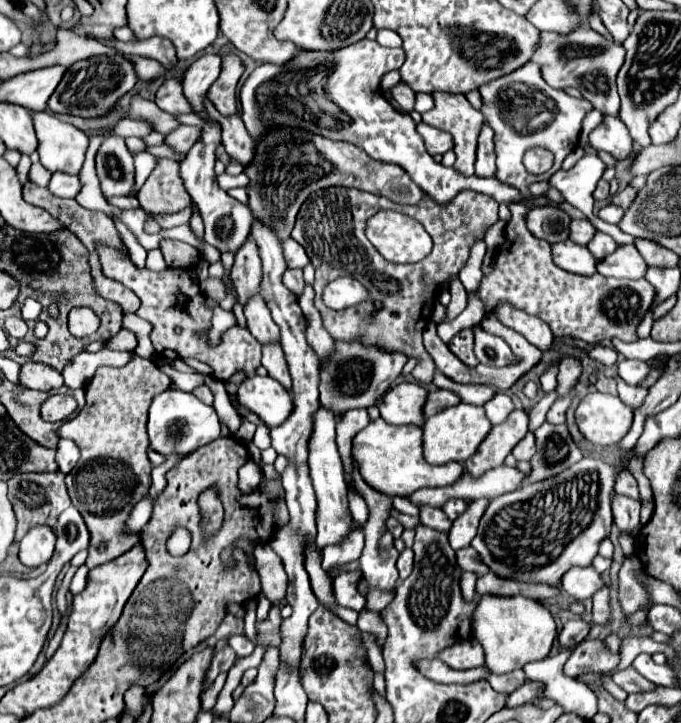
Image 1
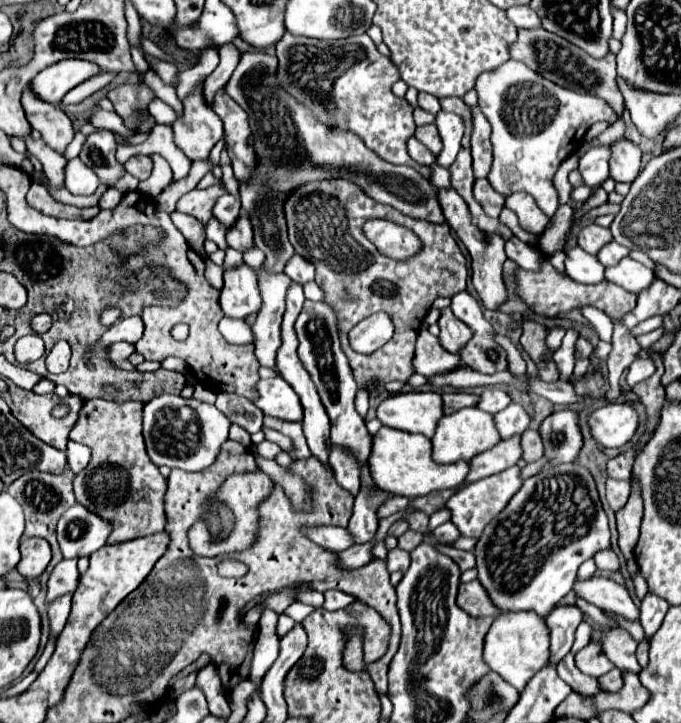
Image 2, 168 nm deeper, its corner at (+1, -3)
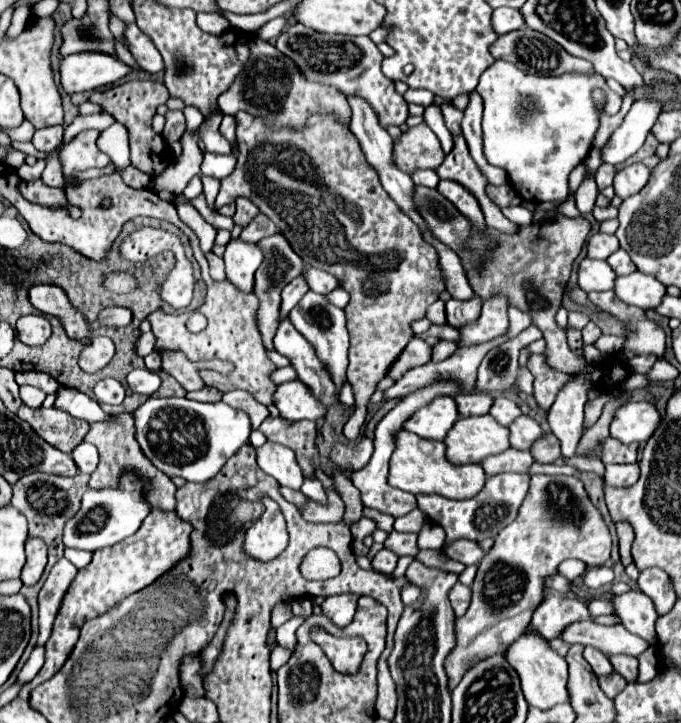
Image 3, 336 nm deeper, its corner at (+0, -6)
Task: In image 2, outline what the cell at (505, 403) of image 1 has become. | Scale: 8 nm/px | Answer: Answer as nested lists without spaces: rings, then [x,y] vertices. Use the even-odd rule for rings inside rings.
[[[512,403],[508,409],[496,413],[494,419],[496,419],[496,429],[502,435],[502,439],[522,435],[530,425],[530,415],[518,403]]]

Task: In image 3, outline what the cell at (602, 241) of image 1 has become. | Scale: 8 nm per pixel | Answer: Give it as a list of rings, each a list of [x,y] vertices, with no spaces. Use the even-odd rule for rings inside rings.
[[[617,250],[617,252],[613,252],[609,258],[607,258],[607,262],[609,262],[609,266],[615,270],[615,274],[629,274],[629,272],[633,272],[635,270],[635,264],[633,264],[633,260],[629,258],[629,254],[625,252],[625,250]]]

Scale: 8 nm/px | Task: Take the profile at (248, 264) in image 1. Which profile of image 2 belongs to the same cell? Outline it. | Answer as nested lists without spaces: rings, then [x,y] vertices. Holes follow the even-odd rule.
[[[242,213],[240,221],[236,221],[236,225],[232,225],[232,229],[228,229],[226,241],[228,241],[230,247],[234,247],[238,251],[244,251],[244,249],[254,245],[254,241],[252,241],[252,223],[248,221],[246,213]]]

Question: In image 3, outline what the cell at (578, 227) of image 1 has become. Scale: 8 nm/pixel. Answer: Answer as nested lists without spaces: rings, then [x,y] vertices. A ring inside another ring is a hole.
[[[597,232],[587,242],[587,256],[597,258],[597,260],[607,260],[607,256],[611,256],[617,248],[619,248],[619,242],[615,236]]]

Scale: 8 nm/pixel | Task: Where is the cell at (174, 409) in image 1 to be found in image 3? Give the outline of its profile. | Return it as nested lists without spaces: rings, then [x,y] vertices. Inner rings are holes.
[[[149,398],[133,414],[143,454],[167,476],[181,476],[189,482],[211,480],[227,458],[247,444],[251,434],[247,414],[223,402],[203,404],[187,398]]]

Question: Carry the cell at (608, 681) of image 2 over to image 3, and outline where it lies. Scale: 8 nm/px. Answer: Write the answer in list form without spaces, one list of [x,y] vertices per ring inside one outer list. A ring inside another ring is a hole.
[[[617,672],[599,678],[599,686],[601,686],[601,690],[605,692],[605,696],[609,696],[609,698],[615,698],[615,696],[625,688],[625,684],[627,684],[625,678],[619,676]]]

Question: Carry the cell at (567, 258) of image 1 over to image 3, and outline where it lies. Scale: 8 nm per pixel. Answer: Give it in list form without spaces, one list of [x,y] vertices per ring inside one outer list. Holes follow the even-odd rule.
[[[583,258],[579,262],[579,286],[585,292],[603,292],[611,290],[615,280],[615,272],[605,260]]]

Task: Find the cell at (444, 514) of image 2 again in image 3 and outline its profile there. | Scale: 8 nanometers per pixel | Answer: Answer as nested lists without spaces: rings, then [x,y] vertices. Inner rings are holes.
[[[427,522],[419,532],[419,548],[443,548],[445,544],[445,532],[439,524]]]

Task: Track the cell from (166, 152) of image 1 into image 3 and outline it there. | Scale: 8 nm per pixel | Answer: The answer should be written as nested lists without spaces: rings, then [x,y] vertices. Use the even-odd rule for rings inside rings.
[[[63,126],[37,130],[33,136],[33,146],[43,152],[53,152],[63,146]]]

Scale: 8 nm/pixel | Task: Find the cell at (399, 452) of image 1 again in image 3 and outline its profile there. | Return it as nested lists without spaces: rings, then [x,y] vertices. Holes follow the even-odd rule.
[[[401,430],[395,436],[395,450],[389,462],[387,482],[399,490],[411,494],[439,494],[445,498],[473,498],[485,484],[487,474],[479,464],[455,466],[445,458],[445,444],[435,440],[423,440],[413,432]]]

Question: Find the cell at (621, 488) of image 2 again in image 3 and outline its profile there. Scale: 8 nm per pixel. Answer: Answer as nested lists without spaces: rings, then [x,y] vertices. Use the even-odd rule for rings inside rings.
[[[609,464],[605,466],[605,484],[613,488],[627,488],[639,480],[637,464]]]

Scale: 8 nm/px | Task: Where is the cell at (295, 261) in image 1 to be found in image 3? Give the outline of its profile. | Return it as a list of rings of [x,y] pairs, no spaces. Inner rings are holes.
[[[303,268],[301,276],[303,276],[303,278],[305,278],[305,282],[309,284],[309,288],[311,288],[313,292],[317,292],[317,294],[331,292],[333,288],[337,288],[337,286],[339,286],[339,284],[337,284],[337,280],[335,280],[331,274],[321,272],[321,270],[317,270],[317,268]]]

